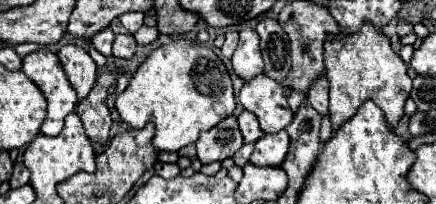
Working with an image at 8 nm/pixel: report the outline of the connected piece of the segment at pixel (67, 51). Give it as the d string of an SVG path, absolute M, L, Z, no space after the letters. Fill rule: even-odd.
M68 44L68 46L60 48L58 58L60 58L62 70L68 76L78 98L80 100L86 98L90 94L94 82L96 82L96 64L90 58L90 54L80 46Z

